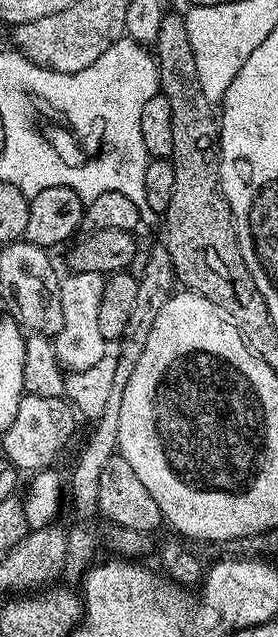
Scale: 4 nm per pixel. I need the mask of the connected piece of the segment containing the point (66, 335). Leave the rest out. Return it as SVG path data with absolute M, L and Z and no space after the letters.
M75 273L60 278L63 325L52 338L53 351L66 370L80 371L99 363L105 350L103 334L99 332L99 299L103 297L105 277L99 273Z

